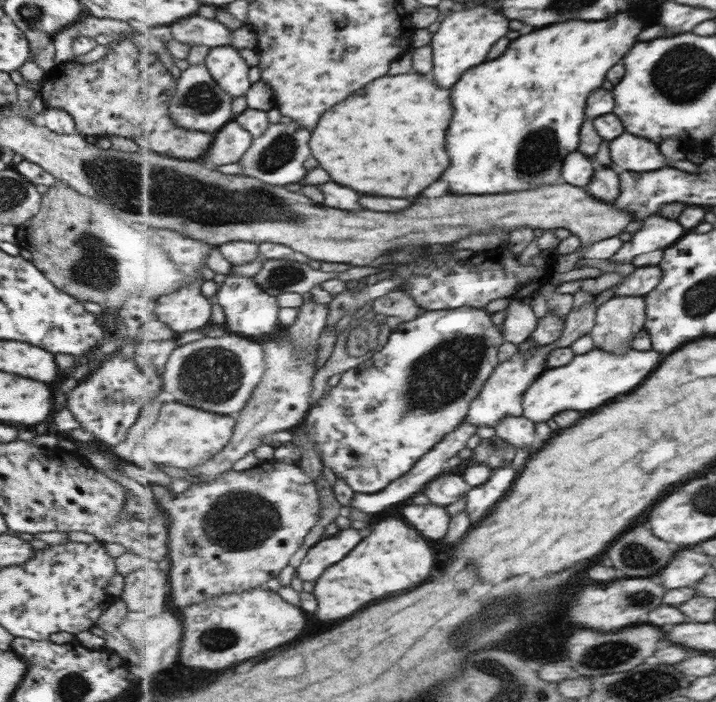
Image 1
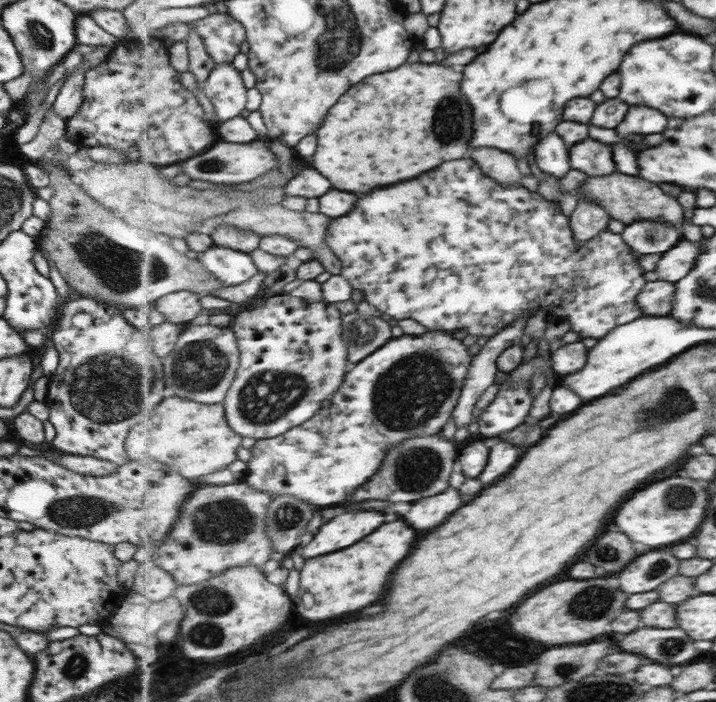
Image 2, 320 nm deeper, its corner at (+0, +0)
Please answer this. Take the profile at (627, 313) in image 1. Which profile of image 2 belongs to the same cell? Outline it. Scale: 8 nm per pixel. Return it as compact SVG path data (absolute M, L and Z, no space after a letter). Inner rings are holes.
M658 279L649 281L638 296L642 311L649 316L667 316L672 314L676 302L676 282Z

